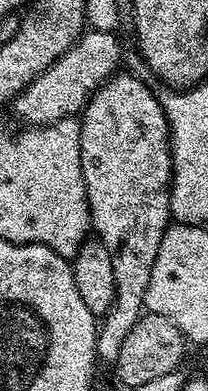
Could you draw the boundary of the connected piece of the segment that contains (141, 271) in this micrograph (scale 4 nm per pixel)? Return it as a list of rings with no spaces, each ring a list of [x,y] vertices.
[[[116,74],[110,76],[106,82],[101,85],[93,95],[91,101],[84,106],[81,119],[79,120],[79,129],[81,130],[81,174],[85,178],[85,190],[87,191],[87,201],[89,202],[89,210],[91,211],[91,227],[98,243],[105,246],[105,250],[109,250],[109,258],[113,258],[113,282],[117,282],[117,290],[113,298],[113,306],[109,308],[106,316],[102,317],[101,323],[98,325],[95,334],[95,354],[100,361],[103,360],[107,366],[113,366],[119,357],[121,346],[125,343],[125,337],[129,335],[129,330],[133,330],[133,326],[137,326],[139,317],[144,315],[145,309],[145,290],[149,290],[149,274],[153,274],[153,262],[157,262],[157,250],[161,250],[161,238],[165,234],[165,230],[172,223],[170,212],[170,190],[172,180],[171,168],[171,142],[170,127],[167,125],[167,111],[163,108],[163,101],[143,80],[138,80],[135,76],[123,76],[124,74]]]

